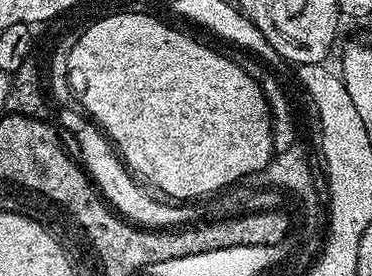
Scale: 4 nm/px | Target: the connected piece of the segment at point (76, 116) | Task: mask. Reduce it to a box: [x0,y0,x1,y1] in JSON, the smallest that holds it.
[57,109,254,229]

